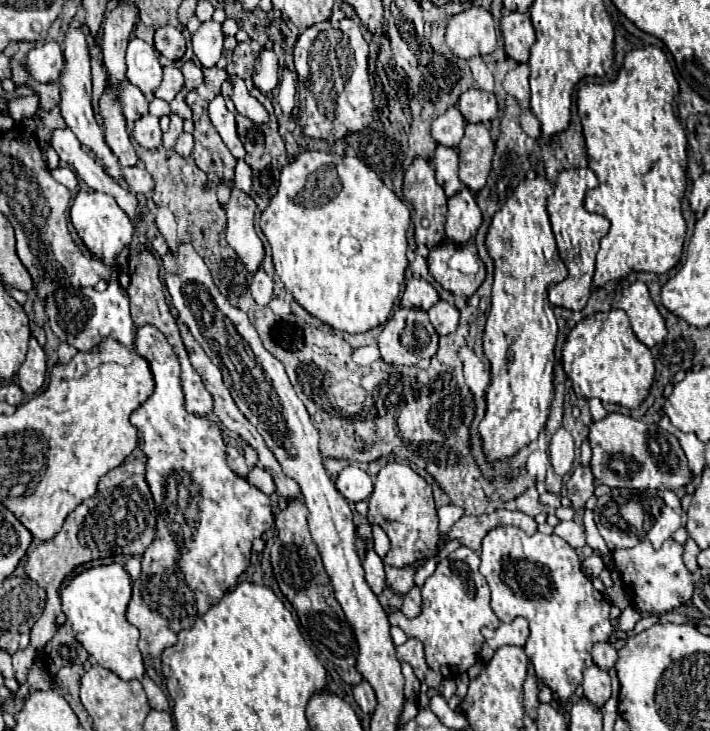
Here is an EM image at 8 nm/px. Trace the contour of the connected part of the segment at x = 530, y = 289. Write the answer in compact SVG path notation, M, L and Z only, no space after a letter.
M546 175L524 179L494 213L486 235L486 249L494 261L492 305L484 329L484 353L490 361L492 383L486 395L486 415L480 435L488 461L512 457L544 429L554 395L552 367L558 325L548 301L548 289L568 277L552 235L546 197L550 191Z

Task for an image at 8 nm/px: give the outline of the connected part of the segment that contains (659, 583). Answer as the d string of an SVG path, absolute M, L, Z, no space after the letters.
M648 539L632 549L616 549L612 553L614 569L622 577L626 593L636 603L636 609L644 615L662 615L682 607L692 597L692 577L684 567L684 545L668 539L660 549L654 549Z

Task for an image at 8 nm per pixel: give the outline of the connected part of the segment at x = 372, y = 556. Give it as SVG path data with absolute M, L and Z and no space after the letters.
M368 551L362 565L364 565L364 571L366 571L366 583L370 585L370 589L376 595L380 595L384 591L384 587L386 587L386 575L384 575L382 559L374 551Z

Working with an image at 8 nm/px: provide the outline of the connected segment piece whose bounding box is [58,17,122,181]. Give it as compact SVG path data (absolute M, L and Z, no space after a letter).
M74 17L74 21L70 23L70 29L66 33L64 39L64 69L58 77L58 83L62 87L60 91L60 113L66 121L66 125L74 131L74 135L78 137L78 141L96 153L96 157L100 159L100 163L106 167L106 173L114 179L122 179L122 169L118 163L118 157L110 151L110 147L106 145L104 139L104 131L102 127L96 123L94 111L92 111L92 73L90 73L90 51L88 51L88 43L86 43L86 33L82 23L78 23L78 17Z

